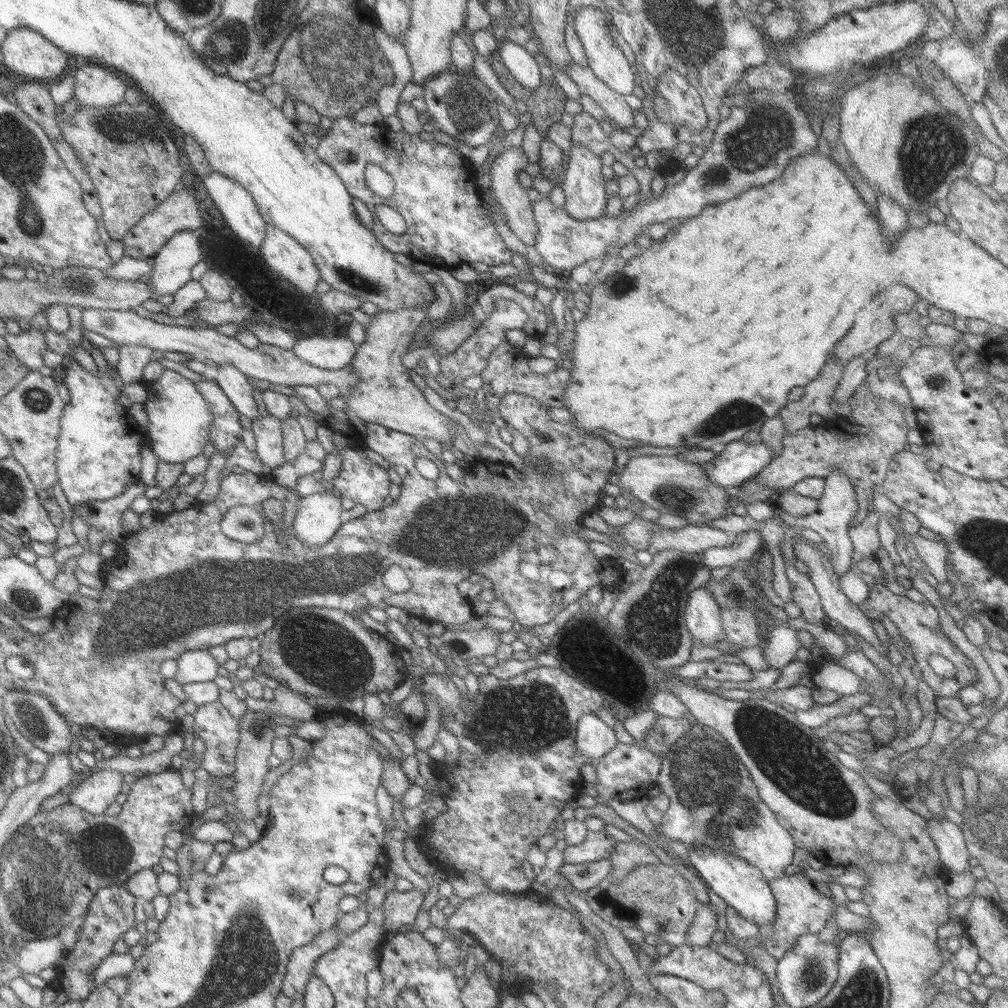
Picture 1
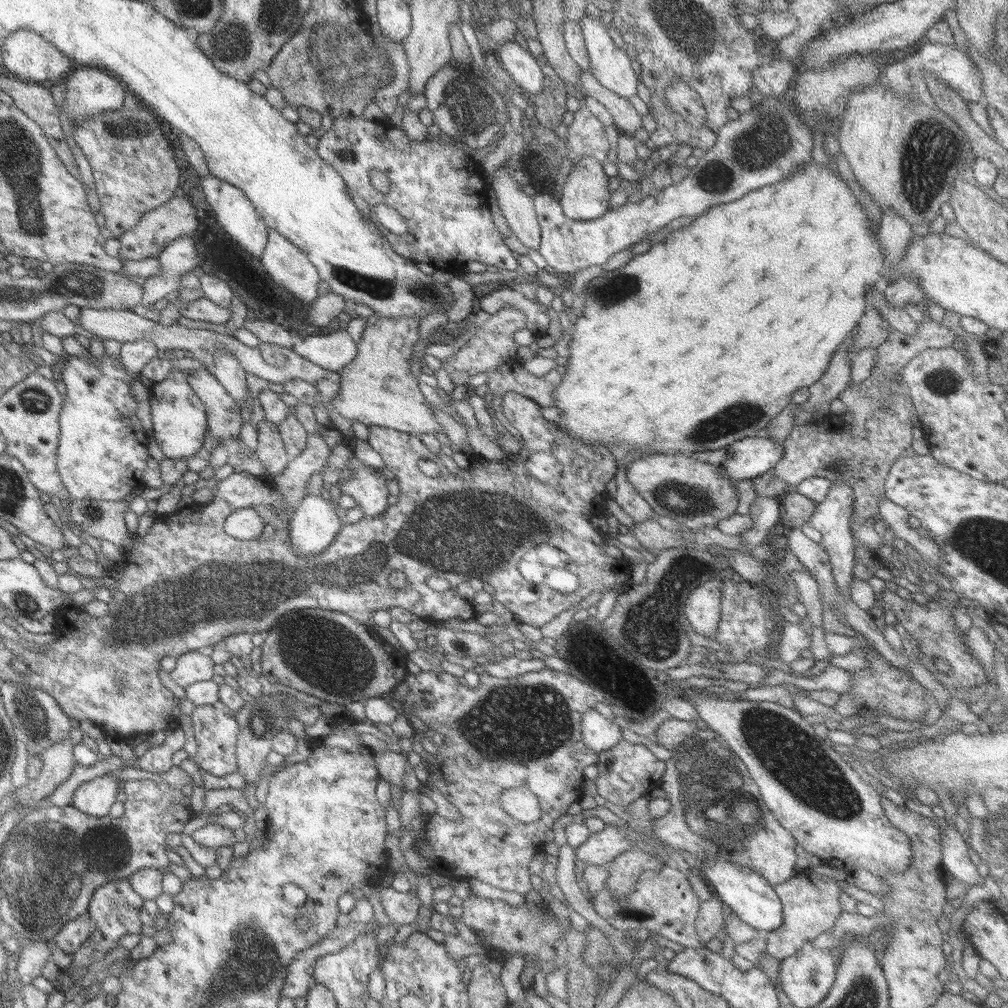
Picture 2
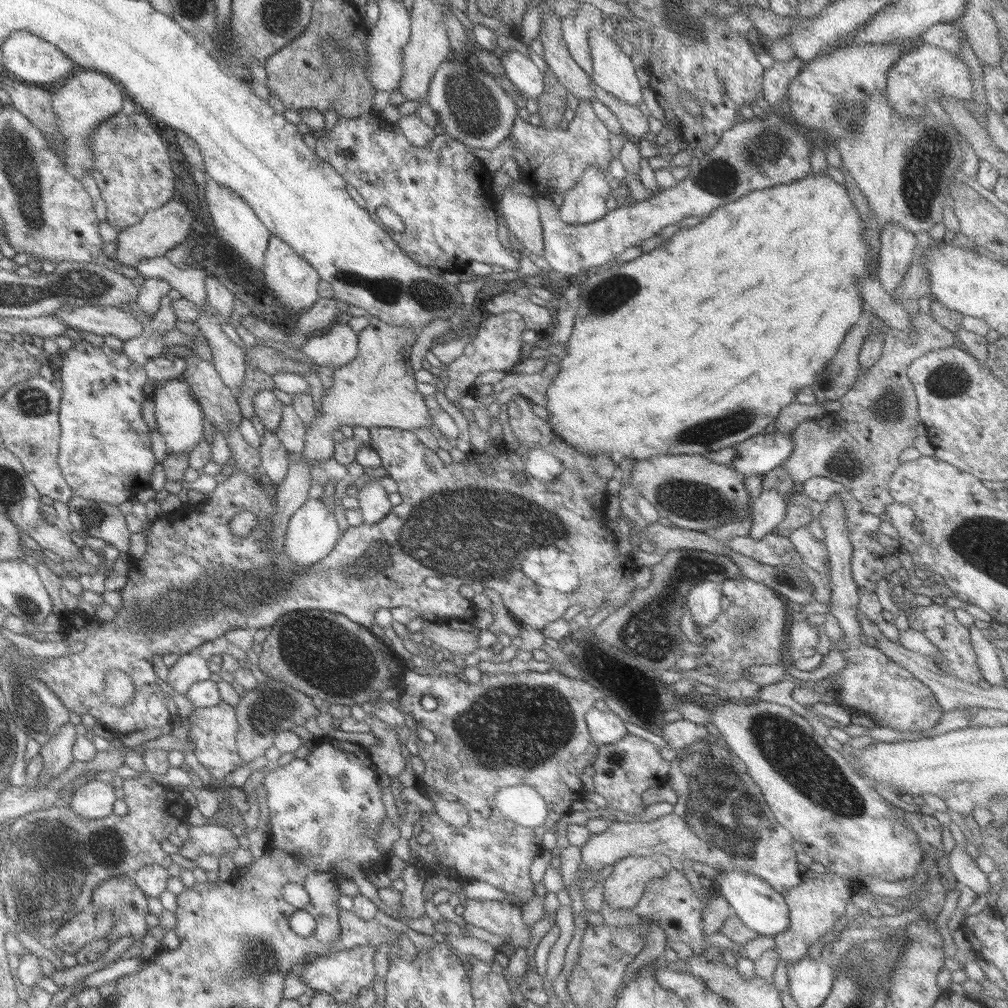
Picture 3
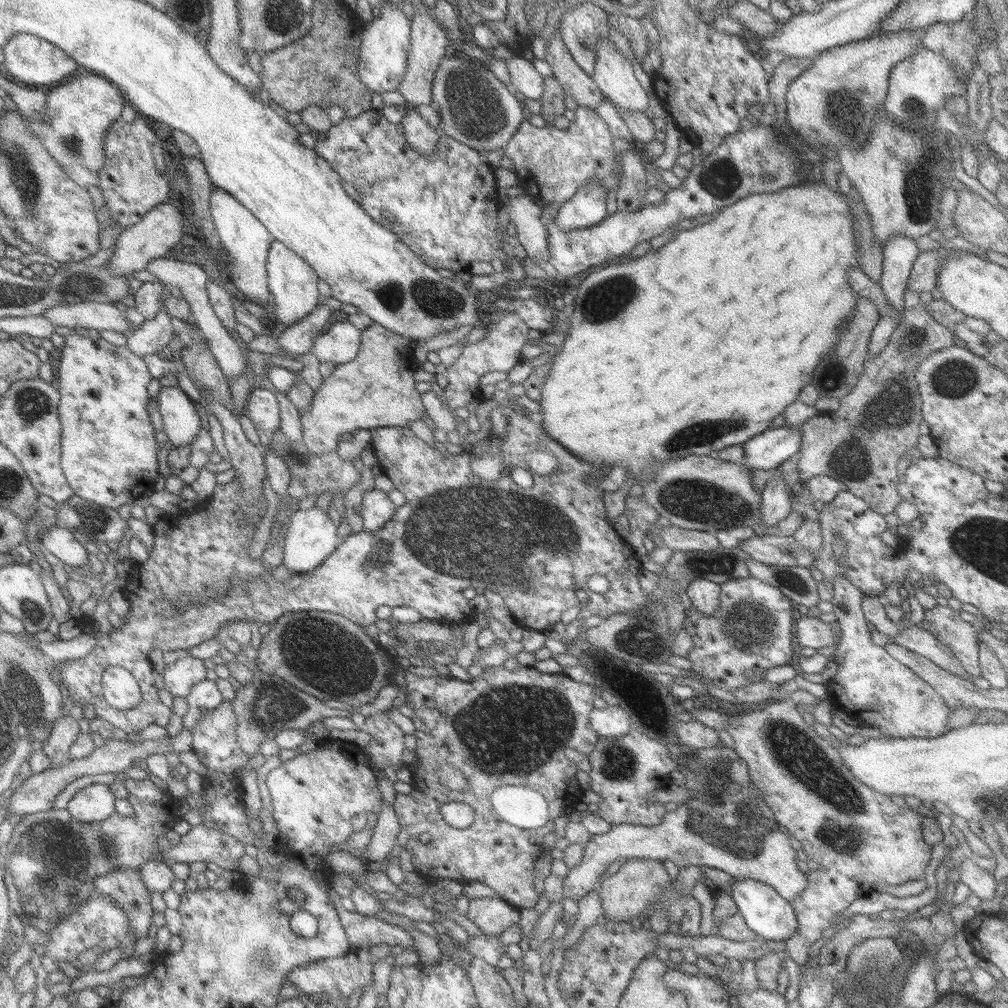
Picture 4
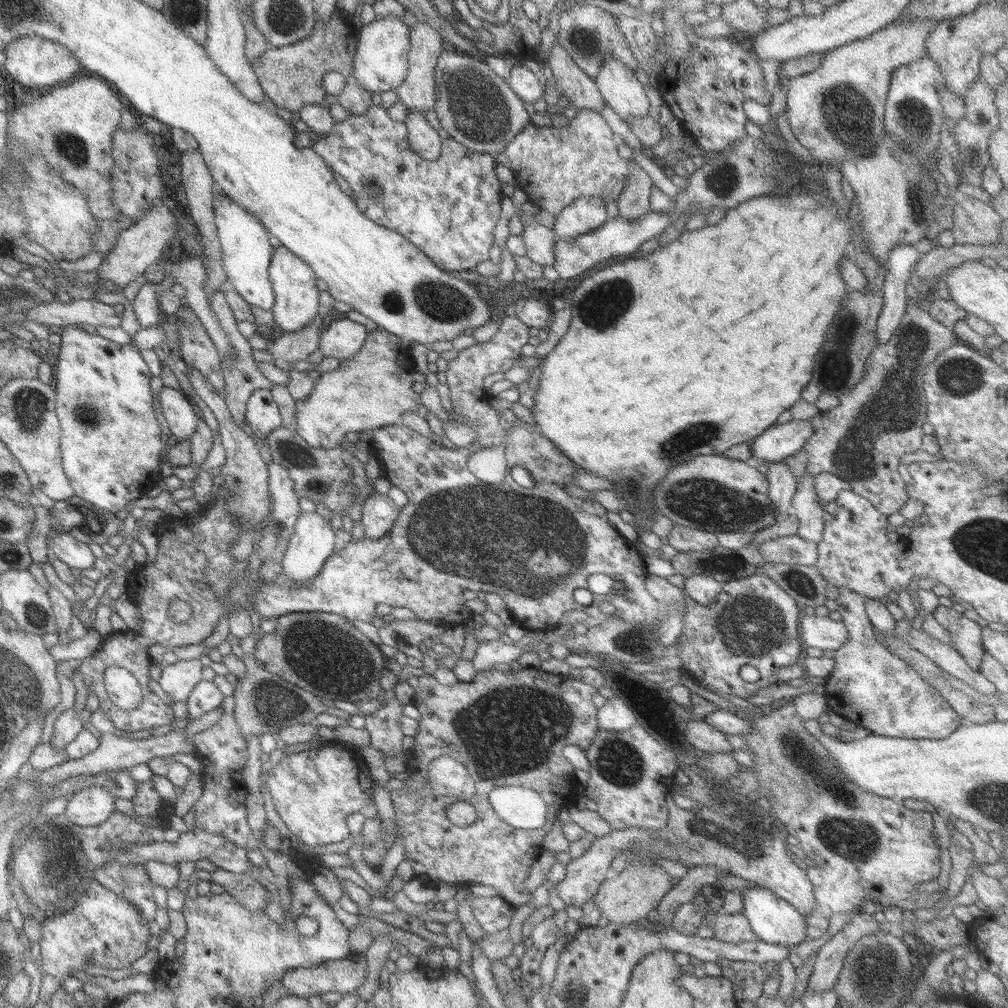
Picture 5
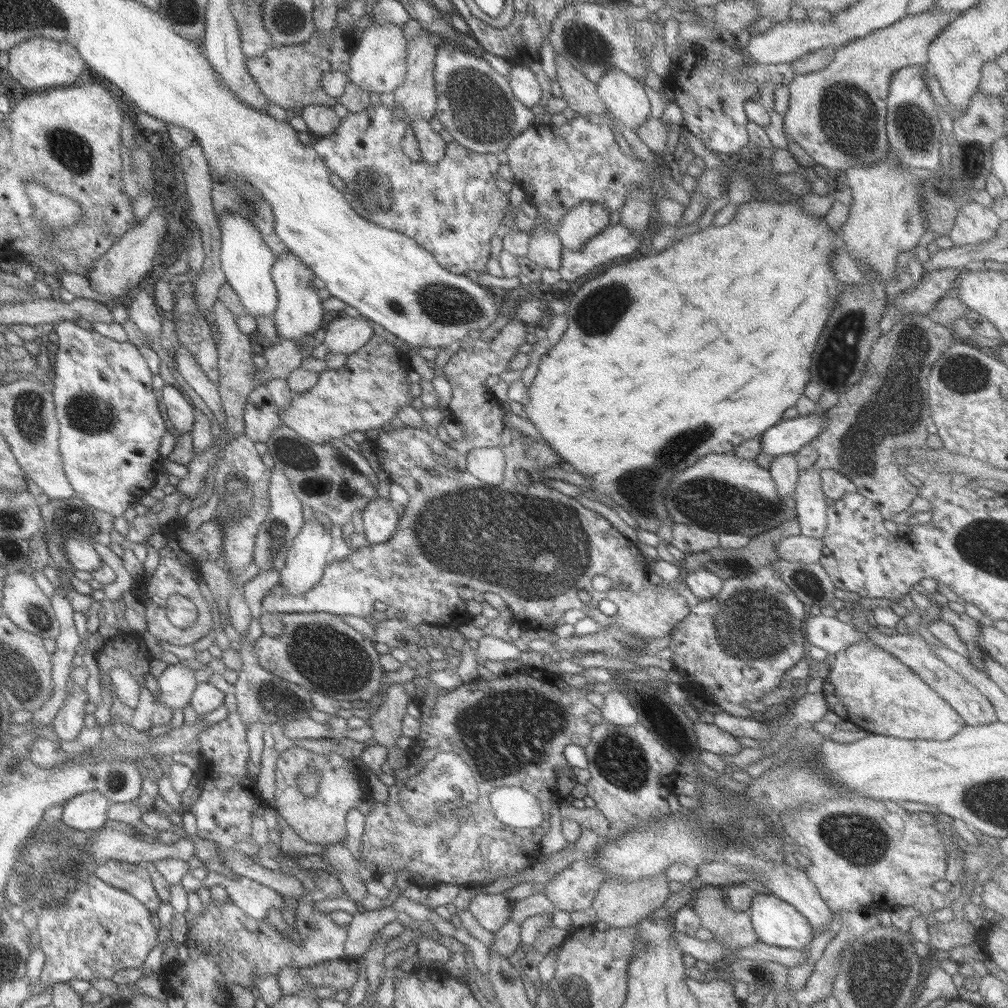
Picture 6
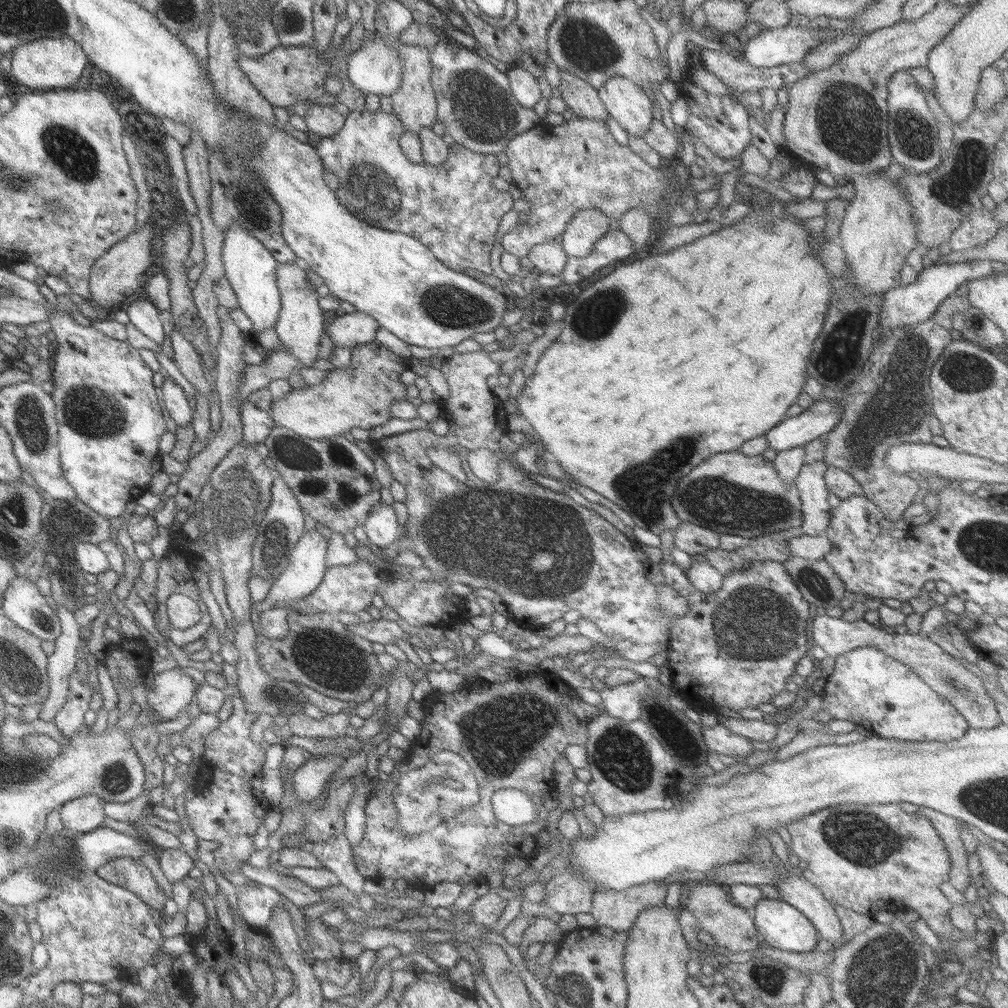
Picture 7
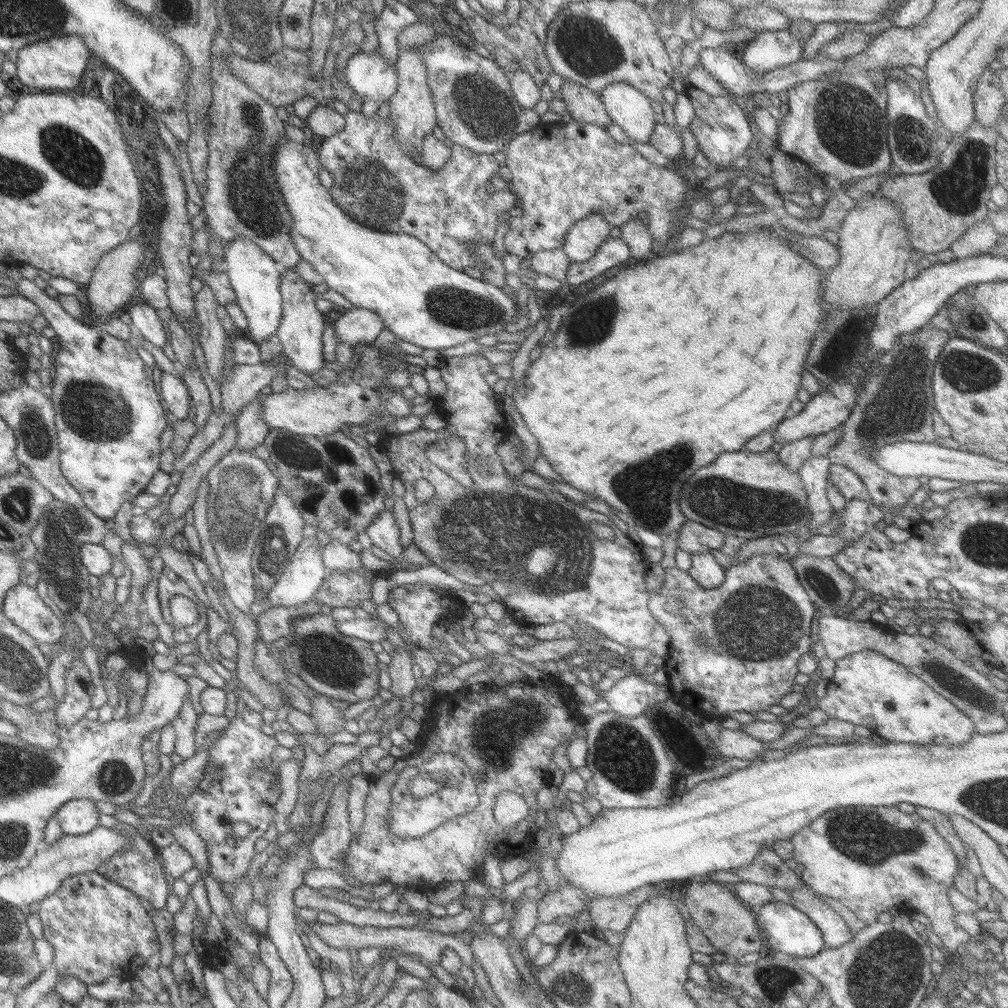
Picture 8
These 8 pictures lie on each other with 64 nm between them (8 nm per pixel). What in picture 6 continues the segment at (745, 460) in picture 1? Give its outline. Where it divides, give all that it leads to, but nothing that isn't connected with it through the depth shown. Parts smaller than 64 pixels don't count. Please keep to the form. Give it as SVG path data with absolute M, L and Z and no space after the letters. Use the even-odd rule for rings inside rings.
M824 414L782 420L760 436L761 452L774 457L796 453L799 448L815 440L824 429L826 429Z

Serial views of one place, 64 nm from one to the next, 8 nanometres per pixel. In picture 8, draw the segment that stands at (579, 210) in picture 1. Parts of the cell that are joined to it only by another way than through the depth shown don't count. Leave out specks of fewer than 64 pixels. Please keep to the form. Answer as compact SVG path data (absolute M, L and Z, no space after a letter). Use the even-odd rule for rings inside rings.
M591 214L572 225L566 233L562 250L571 263L584 263L609 239L610 229L611 226L601 216Z

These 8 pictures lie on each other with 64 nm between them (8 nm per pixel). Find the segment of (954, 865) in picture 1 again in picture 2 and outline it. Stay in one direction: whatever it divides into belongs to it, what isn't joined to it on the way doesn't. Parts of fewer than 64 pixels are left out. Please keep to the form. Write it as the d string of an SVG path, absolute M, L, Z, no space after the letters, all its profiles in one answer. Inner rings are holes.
M948 824L945 831L940 828L940 842L942 843L942 867L954 876L955 882L962 880L969 888L983 883L976 865L970 860L969 846L956 826Z

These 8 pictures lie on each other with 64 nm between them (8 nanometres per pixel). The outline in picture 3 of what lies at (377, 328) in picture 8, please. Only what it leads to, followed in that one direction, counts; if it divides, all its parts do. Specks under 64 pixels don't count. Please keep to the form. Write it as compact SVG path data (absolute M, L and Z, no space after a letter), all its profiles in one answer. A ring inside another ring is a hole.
M333 324L328 334L316 334L300 349L317 366L338 368L358 355L358 333L350 325Z

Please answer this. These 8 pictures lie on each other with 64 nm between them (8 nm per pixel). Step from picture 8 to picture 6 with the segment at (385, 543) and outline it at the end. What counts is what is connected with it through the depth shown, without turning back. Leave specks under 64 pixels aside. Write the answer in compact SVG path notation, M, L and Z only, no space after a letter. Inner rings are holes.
M379 496L361 511L364 535L371 545L388 542L397 533L400 516L396 507L394 502Z

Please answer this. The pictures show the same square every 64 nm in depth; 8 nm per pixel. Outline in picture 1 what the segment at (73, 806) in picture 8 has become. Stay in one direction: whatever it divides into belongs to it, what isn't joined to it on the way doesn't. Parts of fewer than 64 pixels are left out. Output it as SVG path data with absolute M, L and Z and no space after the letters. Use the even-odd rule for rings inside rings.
M98 769L69 794L68 800L92 815L105 815L121 793L123 775L111 769Z

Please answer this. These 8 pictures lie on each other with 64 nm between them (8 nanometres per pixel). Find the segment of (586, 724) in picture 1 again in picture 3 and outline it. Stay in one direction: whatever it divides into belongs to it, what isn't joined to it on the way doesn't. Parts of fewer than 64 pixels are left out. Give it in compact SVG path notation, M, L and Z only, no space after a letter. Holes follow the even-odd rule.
M592 707L585 714L585 721L592 744L596 747L614 744L629 733L624 725L624 719L610 710L602 712Z

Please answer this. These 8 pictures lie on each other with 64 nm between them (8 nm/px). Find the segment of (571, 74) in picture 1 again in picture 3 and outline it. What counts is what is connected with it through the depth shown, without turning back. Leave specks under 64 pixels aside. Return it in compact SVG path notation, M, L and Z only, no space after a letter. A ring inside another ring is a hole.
M594 82L592 84L596 100L605 104L618 117L626 136L635 141L644 139L646 134L650 132L650 126L647 117L640 111L639 107L626 104L602 90Z

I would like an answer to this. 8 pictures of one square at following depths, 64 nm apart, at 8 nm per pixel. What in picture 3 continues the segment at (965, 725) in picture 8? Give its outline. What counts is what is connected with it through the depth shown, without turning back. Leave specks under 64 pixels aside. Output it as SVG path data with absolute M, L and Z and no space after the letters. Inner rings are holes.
M840 492L827 501L820 513L820 524L824 531L824 544L827 548L829 561L829 580L831 585L830 611L838 620L843 630L845 645L840 650L847 658L844 670L839 672L839 682L836 700L844 706L850 706L854 713L870 716L896 732L928 732L942 718L942 707L934 693L922 684L911 672L896 664L878 647L862 642L863 630L859 623L859 586L851 577L850 560L852 560L852 545L844 524L844 505Z

